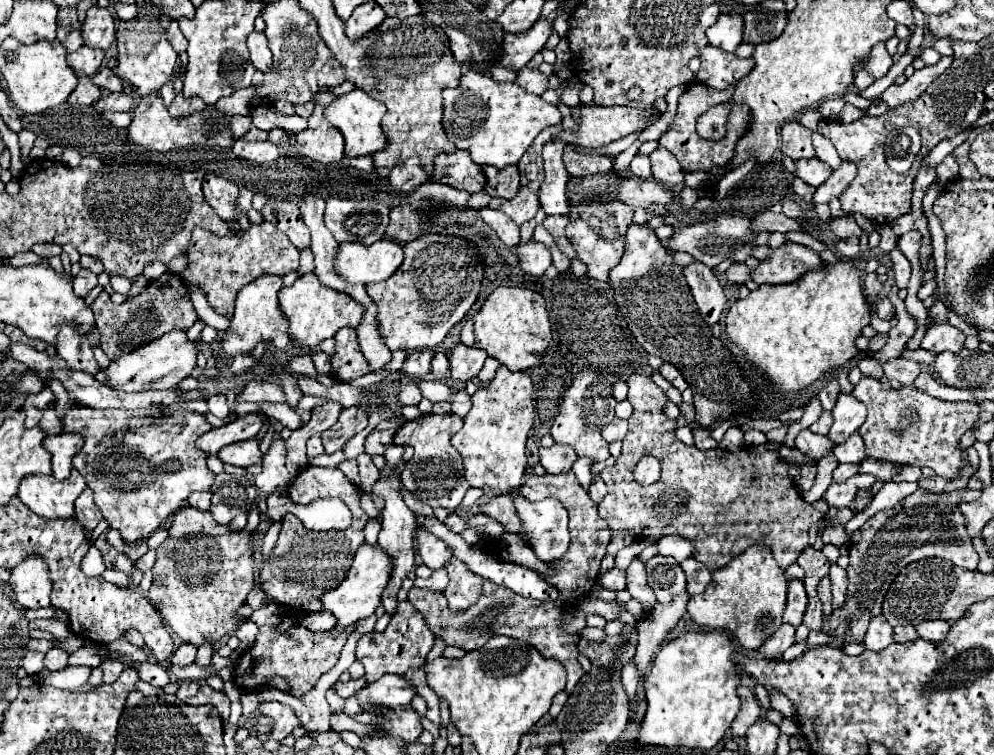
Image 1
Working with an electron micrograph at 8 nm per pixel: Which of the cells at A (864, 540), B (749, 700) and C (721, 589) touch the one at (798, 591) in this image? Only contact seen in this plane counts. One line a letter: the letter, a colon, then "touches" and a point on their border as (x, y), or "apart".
A: apart
B: apart
C: touches (785, 600)

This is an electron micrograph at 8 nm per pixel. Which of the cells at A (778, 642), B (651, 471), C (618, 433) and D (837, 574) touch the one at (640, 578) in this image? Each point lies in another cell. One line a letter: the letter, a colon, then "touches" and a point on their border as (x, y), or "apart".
A: apart
B: apart
C: apart
D: apart

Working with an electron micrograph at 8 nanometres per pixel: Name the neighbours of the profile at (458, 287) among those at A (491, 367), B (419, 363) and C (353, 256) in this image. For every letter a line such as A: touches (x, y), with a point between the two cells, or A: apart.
A: apart
B: touches (422, 349)
C: touches (394, 272)

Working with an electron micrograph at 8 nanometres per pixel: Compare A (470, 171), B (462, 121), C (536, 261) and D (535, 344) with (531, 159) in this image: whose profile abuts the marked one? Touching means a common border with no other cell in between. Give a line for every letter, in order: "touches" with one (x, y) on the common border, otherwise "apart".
A: apart
B: touches (535, 139)
C: apart
D: apart

